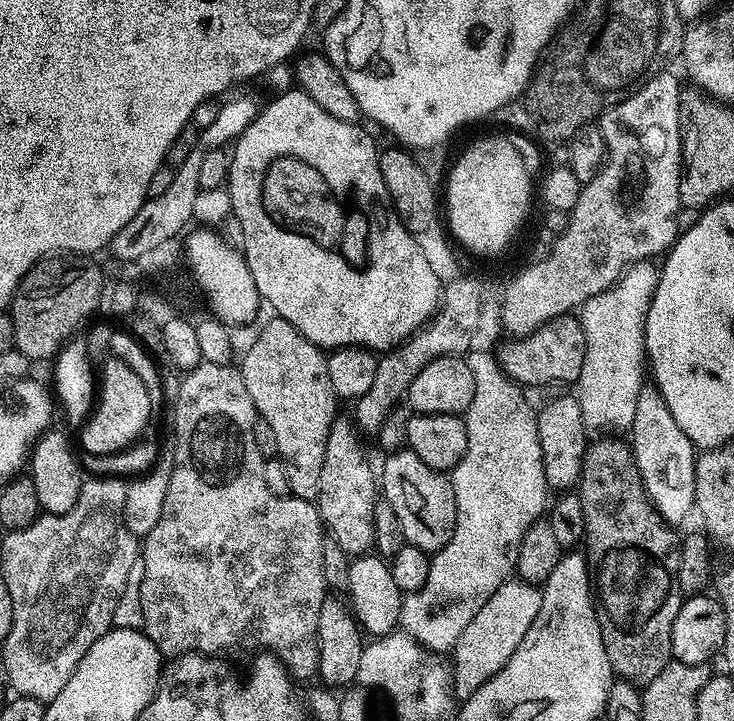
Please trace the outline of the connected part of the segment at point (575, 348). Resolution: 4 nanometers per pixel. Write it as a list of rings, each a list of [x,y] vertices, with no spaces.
[[[569,314],[554,318],[549,324],[543,324],[537,332],[517,339],[502,356],[502,367],[515,383],[536,388],[539,384],[575,385],[582,374],[582,362],[586,362],[586,334],[579,319]]]

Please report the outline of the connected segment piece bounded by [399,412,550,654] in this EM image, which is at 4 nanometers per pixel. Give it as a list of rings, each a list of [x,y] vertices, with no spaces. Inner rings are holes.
[[[470,413],[470,418],[462,418],[464,422],[472,422],[472,434],[466,434],[470,446],[466,446],[466,454],[462,460],[457,462],[455,468],[450,473],[452,489],[454,490],[454,502],[456,503],[456,525],[454,534],[446,546],[442,546],[440,552],[435,553],[430,559],[430,575],[426,578],[426,583],[418,590],[407,593],[402,602],[400,611],[399,627],[407,635],[412,636],[417,643],[430,652],[437,654],[447,653],[456,647],[458,638],[462,630],[466,630],[466,625],[474,619],[474,614],[482,610],[486,598],[498,590],[516,572],[518,562],[518,550],[522,546],[522,538],[526,530],[534,521],[541,519],[545,515],[550,504],[550,489],[544,477],[544,459],[542,452],[508,452],[514,454],[516,460],[520,462],[492,462],[496,458],[496,452],[486,452],[484,440],[476,438],[478,428],[476,426],[476,416]],[[518,466],[524,466],[528,474],[534,474],[534,480],[516,480],[516,472],[520,470]]]

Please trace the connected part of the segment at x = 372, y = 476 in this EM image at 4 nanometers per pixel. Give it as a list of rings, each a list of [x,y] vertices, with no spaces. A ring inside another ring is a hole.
[[[340,414],[333,420],[322,462],[320,492],[314,501],[331,543],[337,544],[349,558],[363,556],[372,548],[374,506],[378,499],[378,472],[368,465],[368,452],[360,434],[355,419],[347,420]]]

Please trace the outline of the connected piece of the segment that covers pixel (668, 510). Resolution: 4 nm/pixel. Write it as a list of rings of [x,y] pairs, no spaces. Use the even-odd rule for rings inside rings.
[[[645,386],[638,394],[638,406],[634,410],[634,422],[630,429],[632,457],[644,483],[644,492],[656,513],[669,526],[677,526],[696,506],[696,457],[698,449],[674,422],[674,414],[666,406],[662,394],[654,386]]]

